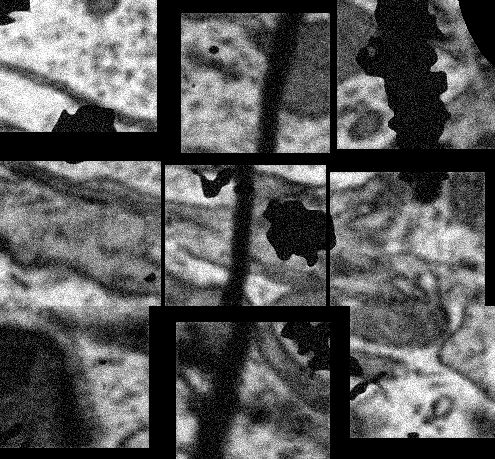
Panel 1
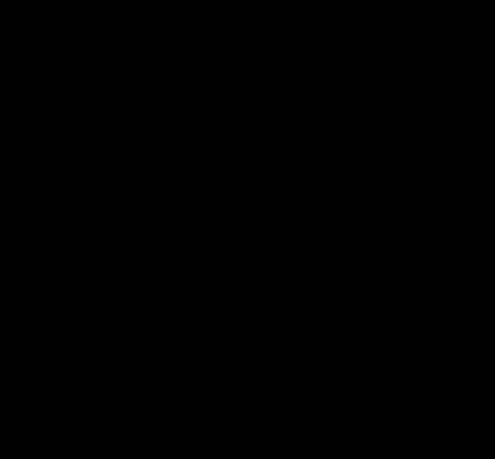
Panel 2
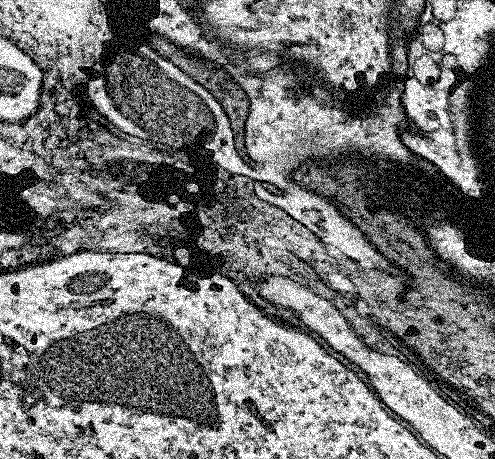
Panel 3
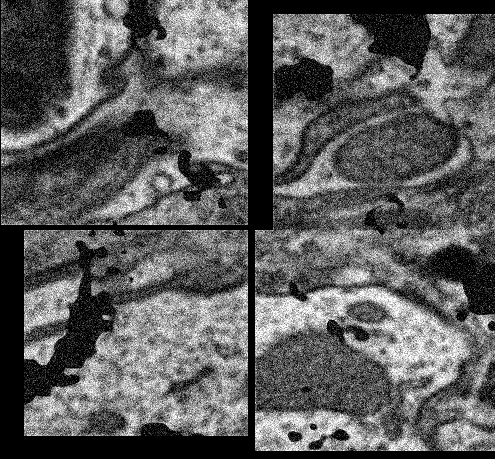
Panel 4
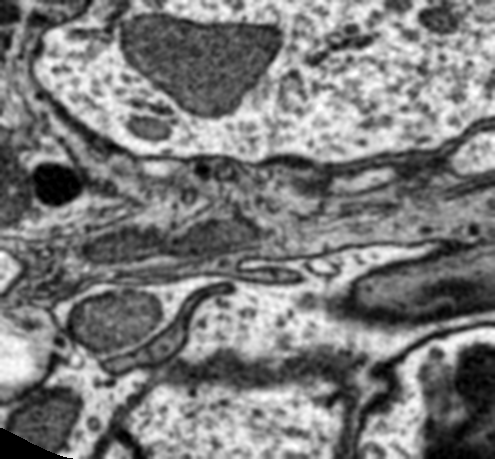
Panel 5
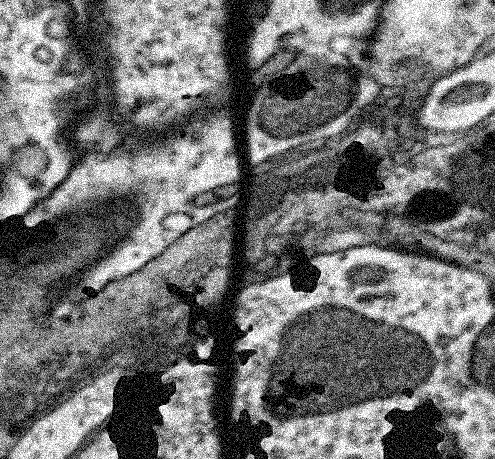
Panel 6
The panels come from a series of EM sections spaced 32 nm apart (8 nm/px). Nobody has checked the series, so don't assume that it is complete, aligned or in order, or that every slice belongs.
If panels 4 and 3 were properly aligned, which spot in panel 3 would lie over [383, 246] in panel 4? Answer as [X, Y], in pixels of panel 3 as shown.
[106, 213]

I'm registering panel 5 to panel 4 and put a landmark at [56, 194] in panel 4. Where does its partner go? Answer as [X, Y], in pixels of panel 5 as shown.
[451, 276]

